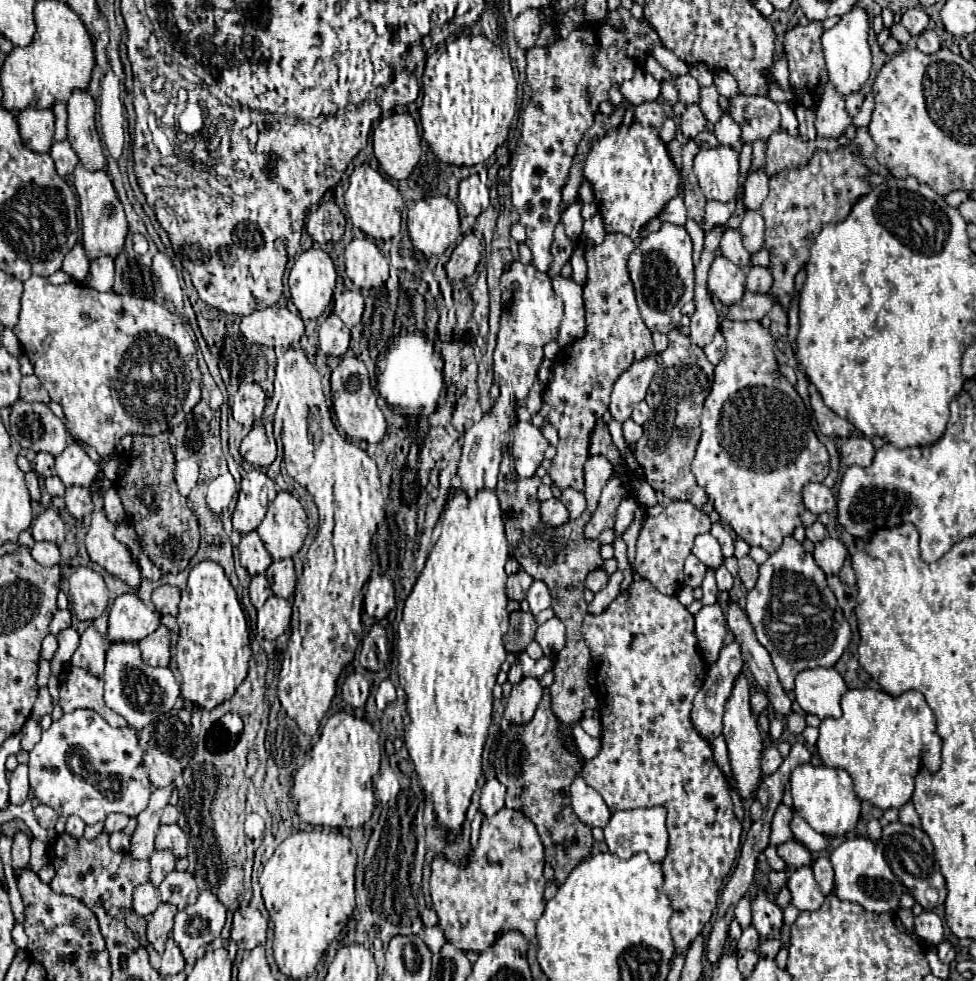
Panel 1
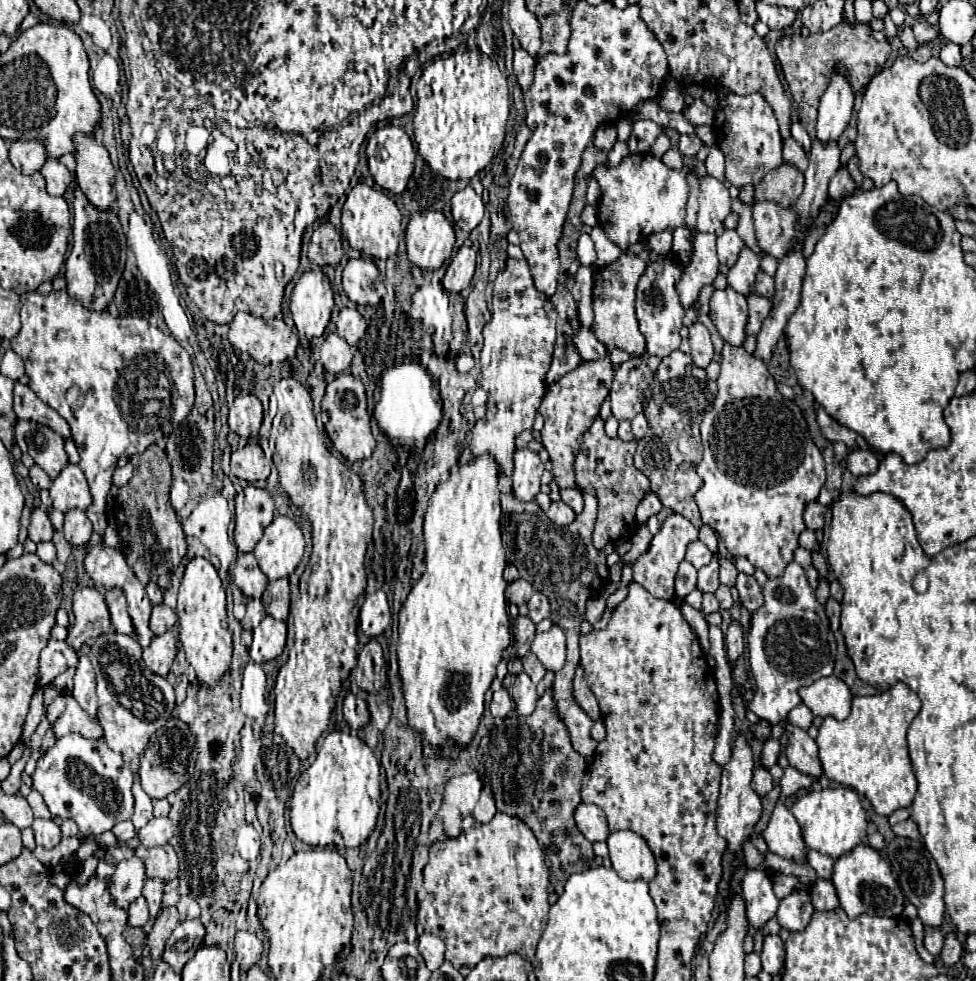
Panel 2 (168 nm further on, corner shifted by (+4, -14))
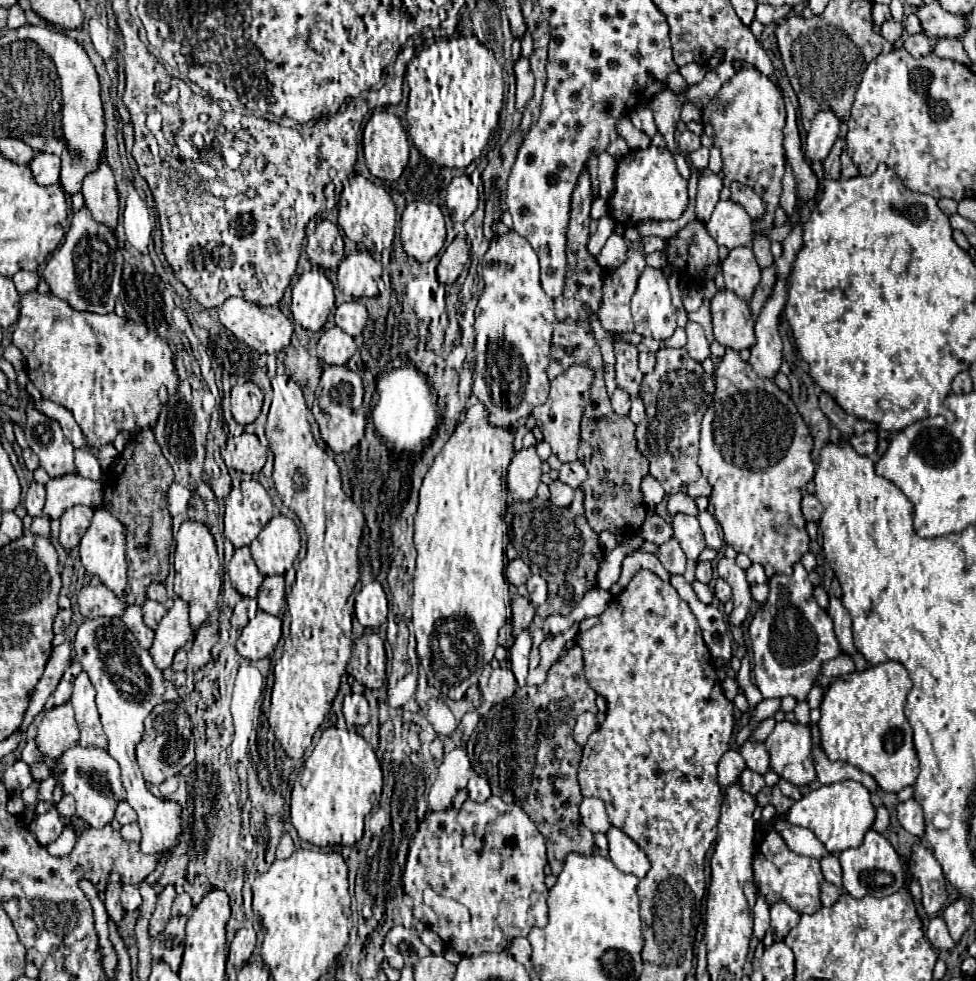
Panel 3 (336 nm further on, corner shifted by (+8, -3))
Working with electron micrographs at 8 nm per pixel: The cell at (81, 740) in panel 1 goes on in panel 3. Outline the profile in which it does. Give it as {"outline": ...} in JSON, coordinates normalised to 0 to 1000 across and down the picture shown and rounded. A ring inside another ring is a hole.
{"outline":[[[77,759],[63,770],[60,780],[54,784],[54,788],[58,788],[58,796],[65,800],[65,806],[77,810],[79,831],[85,837],[89,837],[97,845],[114,839],[118,823],[126,814],[126,800],[122,794],[122,780],[118,778],[118,774],[114,774],[114,770],[110,770],[108,764]]]}

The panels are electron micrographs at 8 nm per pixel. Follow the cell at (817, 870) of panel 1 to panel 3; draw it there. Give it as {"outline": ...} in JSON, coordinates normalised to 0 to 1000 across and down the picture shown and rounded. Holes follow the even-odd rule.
{"outline":[[[843,898],[843,902],[841,902],[841,918],[843,918],[845,925],[856,923],[858,916],[860,916],[860,912],[862,912],[862,906],[858,906],[853,900]]]}

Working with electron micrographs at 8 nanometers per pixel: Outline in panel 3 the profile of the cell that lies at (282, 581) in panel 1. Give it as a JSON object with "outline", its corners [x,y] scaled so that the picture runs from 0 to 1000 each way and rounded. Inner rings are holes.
{"outline":[[[288,586],[272,588],[265,607],[263,607],[265,621],[278,627],[286,627],[292,619],[292,592]]]}

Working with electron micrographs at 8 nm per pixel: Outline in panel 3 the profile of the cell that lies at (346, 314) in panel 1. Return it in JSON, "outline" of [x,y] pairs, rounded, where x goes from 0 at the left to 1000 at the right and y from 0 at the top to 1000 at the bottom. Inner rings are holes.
{"outline":[[[366,307],[351,309],[343,317],[343,331],[349,333],[360,344],[366,344],[374,335],[376,325],[378,325],[378,321],[376,321],[374,311],[370,311]]]}

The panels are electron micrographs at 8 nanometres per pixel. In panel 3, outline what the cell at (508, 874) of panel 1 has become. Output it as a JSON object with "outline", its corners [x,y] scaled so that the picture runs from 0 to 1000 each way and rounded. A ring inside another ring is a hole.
{"outline":[[[503,810],[497,819],[478,814],[472,825],[460,823],[454,827],[438,829],[423,857],[419,861],[417,882],[413,888],[413,906],[423,914],[423,931],[435,941],[438,947],[446,949],[460,967],[466,967],[472,973],[491,973],[515,969],[524,957],[540,955],[544,945],[558,941],[560,933],[560,904],[558,904],[558,855],[550,847],[542,831],[528,819],[517,819],[513,812]],[[442,904],[448,912],[456,916],[466,916],[478,925],[478,937],[464,937],[464,933],[450,933],[433,916],[435,906]]]}

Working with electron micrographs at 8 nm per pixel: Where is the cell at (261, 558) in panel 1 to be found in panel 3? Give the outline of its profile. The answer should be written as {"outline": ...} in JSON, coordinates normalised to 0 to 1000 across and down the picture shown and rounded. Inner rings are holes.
{"outline":[[[255,558],[241,560],[241,566],[235,574],[235,590],[237,590],[237,596],[249,609],[257,609],[257,611],[263,609],[263,602],[269,594],[269,586],[265,584],[265,580],[261,576],[261,572],[255,564]]]}

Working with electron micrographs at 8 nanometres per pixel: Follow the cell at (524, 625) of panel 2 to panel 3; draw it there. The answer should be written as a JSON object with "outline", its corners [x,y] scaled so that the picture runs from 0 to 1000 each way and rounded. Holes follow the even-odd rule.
{"outline":[[[530,607],[530,609],[524,613],[524,623],[526,623],[526,629],[524,629],[526,645],[530,647],[532,643],[540,641],[542,635],[546,633],[546,629],[548,629],[548,619],[546,619],[546,615],[542,613],[542,609]]]}

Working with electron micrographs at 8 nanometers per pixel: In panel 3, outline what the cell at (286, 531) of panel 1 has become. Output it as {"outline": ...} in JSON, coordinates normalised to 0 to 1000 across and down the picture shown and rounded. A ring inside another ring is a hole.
{"outline":[[[282,525],[255,558],[269,588],[292,586],[308,558],[304,535],[290,525]]]}

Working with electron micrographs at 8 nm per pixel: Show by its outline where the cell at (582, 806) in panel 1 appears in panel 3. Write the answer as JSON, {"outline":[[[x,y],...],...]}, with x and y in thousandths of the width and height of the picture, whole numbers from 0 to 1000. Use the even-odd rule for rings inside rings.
{"outline":[[[599,812],[595,823],[595,837],[601,845],[606,845],[608,849],[620,849],[626,839],[624,839],[624,833],[622,833],[622,827],[620,827],[620,819],[616,814],[610,814],[610,812]]]}

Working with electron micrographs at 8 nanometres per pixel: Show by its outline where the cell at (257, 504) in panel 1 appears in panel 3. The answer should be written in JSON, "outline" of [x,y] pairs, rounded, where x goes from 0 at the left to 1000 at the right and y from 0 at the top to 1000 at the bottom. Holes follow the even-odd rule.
{"outline":[[[249,486],[231,509],[231,547],[241,560],[255,556],[280,527],[280,511],[269,494]]]}

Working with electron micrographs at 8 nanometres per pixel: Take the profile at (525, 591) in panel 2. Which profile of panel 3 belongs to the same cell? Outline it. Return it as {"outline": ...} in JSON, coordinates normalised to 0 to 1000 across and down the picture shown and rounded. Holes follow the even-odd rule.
{"outline":[[[530,568],[530,570],[522,572],[517,586],[519,586],[519,590],[522,590],[524,596],[534,596],[534,594],[540,594],[540,590],[544,588],[544,580],[542,580],[542,576],[538,576],[538,574]]]}

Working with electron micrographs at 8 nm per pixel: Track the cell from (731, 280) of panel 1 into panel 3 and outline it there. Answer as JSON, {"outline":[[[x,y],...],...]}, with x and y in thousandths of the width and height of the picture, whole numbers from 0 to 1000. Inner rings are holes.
{"outline":[[[737,297],[728,305],[728,323],[733,348],[751,358],[769,356],[774,352],[774,325],[767,311],[749,297]]]}

